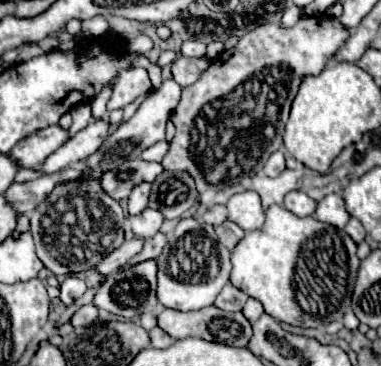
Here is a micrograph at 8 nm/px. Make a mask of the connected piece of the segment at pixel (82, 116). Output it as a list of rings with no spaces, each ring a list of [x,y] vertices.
[[[77,103],[77,107],[73,107],[73,111],[69,111],[69,115],[73,117],[73,125],[71,125],[71,133],[83,129],[89,119],[91,119],[91,105],[89,103]]]

